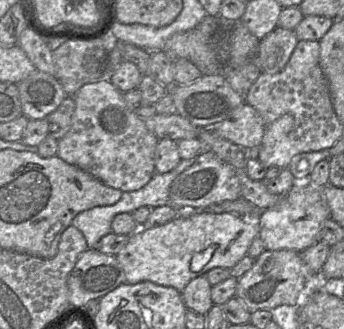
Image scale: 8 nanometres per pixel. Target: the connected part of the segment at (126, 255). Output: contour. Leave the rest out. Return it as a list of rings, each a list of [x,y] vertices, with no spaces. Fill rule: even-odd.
[[[200,212],[191,216],[177,216],[158,227],[140,227],[130,235],[127,245],[116,255],[123,268],[126,282],[136,284],[150,281],[173,287],[182,293],[194,278],[210,269],[230,269],[247,255],[252,241],[259,236],[256,222],[245,222],[231,213]]]

